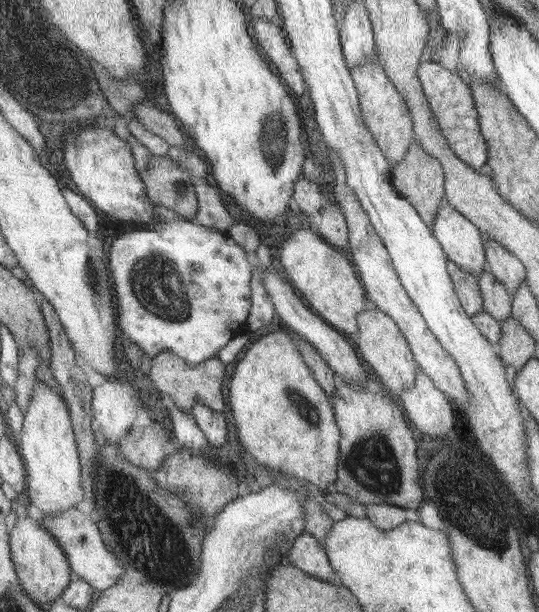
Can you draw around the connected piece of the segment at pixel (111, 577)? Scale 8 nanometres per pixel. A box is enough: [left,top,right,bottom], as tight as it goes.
[42,507,126,593]

